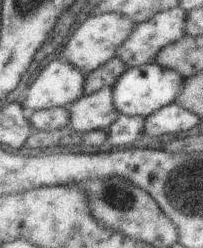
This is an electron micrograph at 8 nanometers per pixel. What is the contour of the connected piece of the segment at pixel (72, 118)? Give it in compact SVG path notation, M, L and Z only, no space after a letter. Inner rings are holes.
M111 86L82 96L66 107L69 126L77 132L108 130L120 117L113 105Z

